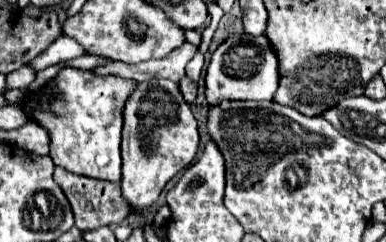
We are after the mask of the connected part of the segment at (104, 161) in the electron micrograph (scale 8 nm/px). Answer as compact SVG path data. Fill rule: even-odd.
M62 67L56 77L32 91L28 99L34 101L36 107L30 111L30 119L46 129L54 165L90 179L120 183L122 113L136 87L138 81L124 79L120 75L96 75L92 69ZM54 85L60 91L58 99L54 99Z

